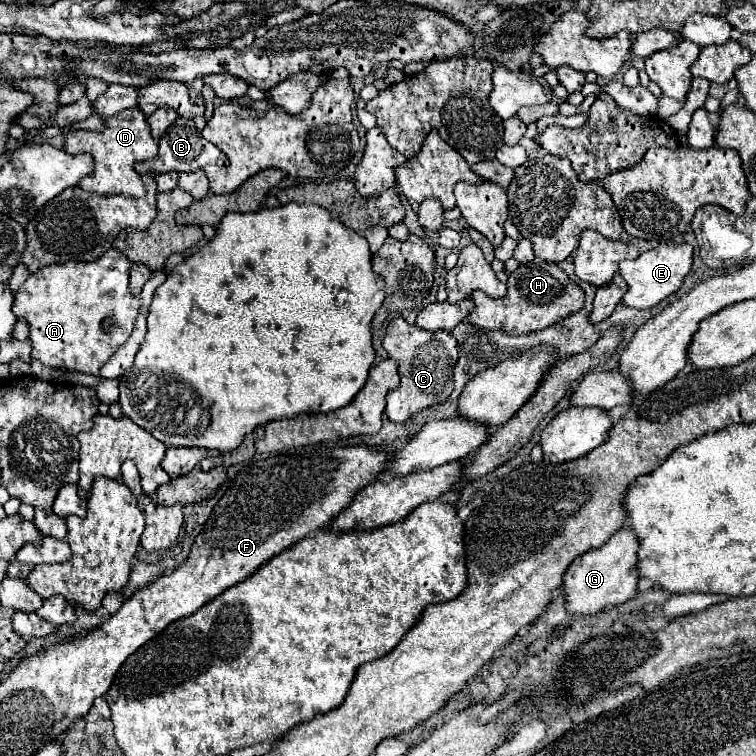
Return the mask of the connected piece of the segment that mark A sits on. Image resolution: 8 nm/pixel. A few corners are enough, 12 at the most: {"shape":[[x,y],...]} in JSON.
{"shape":[[129,259],[53,263],[19,287],[31,357],[99,375],[129,339]]}

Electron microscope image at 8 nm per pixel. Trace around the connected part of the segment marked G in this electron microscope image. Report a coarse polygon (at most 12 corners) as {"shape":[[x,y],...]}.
{"shape":[[621,527],[579,555],[567,611],[595,615],[633,599],[639,539]]}

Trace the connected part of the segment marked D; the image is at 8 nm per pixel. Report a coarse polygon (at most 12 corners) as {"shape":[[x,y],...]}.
{"shape":[[125,109],[103,131],[65,135],[67,153],[91,153],[89,193],[143,197],[133,163],[153,159],[147,117]]}

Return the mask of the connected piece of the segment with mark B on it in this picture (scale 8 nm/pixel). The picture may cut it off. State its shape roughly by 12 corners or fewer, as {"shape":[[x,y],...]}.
{"shape":[[177,117],[151,173],[193,173],[227,157]]}

